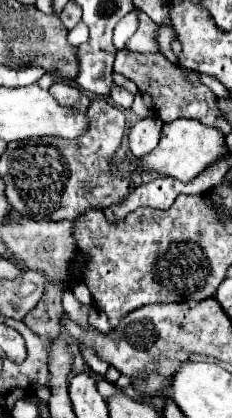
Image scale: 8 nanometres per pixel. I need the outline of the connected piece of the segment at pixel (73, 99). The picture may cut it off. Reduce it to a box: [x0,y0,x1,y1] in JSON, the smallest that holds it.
[50,80,90,112]

